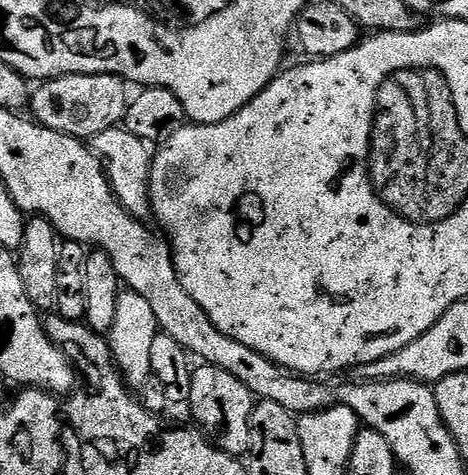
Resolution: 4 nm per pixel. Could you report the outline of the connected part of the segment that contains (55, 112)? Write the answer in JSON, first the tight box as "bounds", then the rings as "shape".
{"bounds":[28,73,128,139],"shape":[[[73,73],[67,77],[43,80],[39,85],[42,86],[33,90],[28,109],[29,112],[34,112],[32,117],[37,124],[48,127],[52,131],[60,131],[69,137],[89,139],[100,131],[108,131],[123,124],[128,104],[128,92],[126,93],[128,85],[120,77],[113,77],[107,73]]]}

